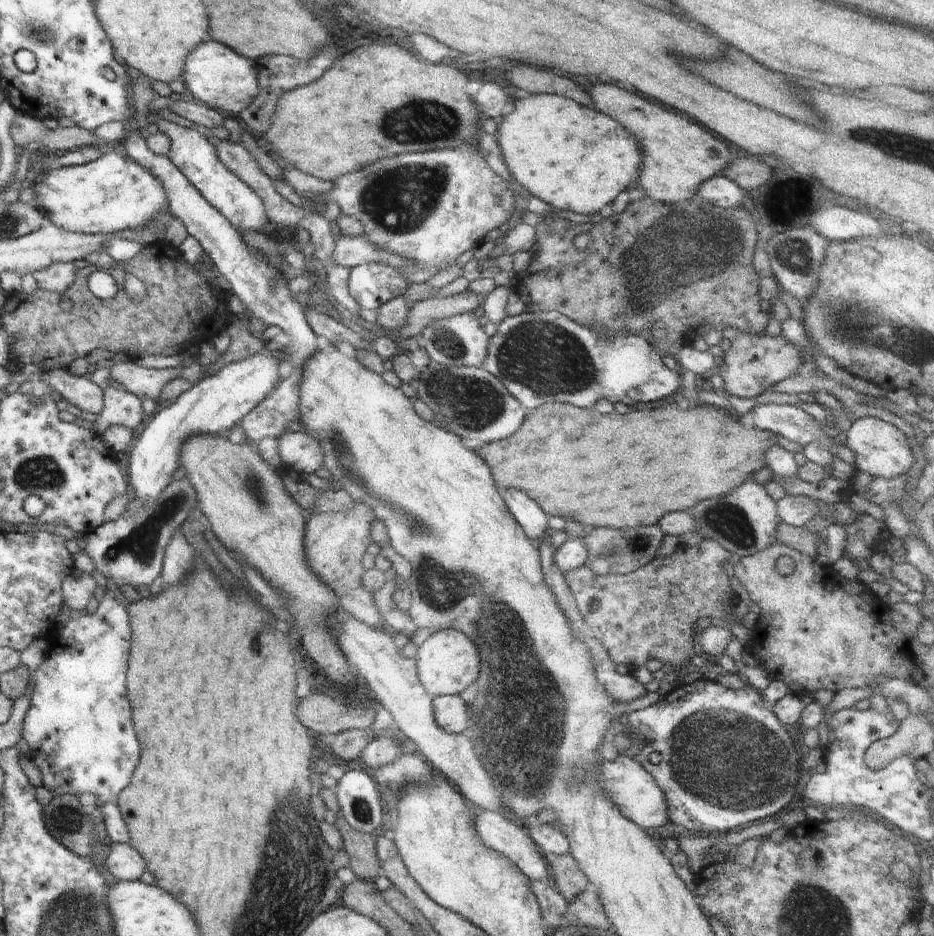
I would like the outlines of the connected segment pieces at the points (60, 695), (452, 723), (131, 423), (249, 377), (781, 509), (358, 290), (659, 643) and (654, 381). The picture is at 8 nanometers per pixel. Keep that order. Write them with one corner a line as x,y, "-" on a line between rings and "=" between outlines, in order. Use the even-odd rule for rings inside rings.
107,591
104,598
98,602
98,608
94,610
94,614
89,616
87,613
72,612
66,625
60,625
54,631
57,635
51,639
51,646
45,652
42,664
38,666
38,670
32,676
34,689
31,694
32,698
30,698
30,710
26,712
26,718
24,718
22,737
30,747
30,757
42,772
44,788
53,791
55,796
63,794
78,796
81,793
90,794
92,792
98,798
100,805
100,802
108,802
110,798
114,798
118,792
122,792
130,784
130,776
132,776
132,772
138,764
138,758
140,758
140,744
138,744
134,728
132,728
132,718
130,718
132,710
130,710
130,702
126,698
126,668
128,668
128,650
130,650
130,622
128,622
126,607
114,599
112,592
=
438,695
432,699
436,724
452,734
467,733
469,705
460,695
=
113,383
103,389
104,408
93,419
100,433
110,426
125,426
130,430
142,424
142,402
135,393
=
265,350
244,360
224,364
220,372
201,378
188,392
180,394
174,404
160,405
148,426
141,430
136,444
127,451
126,469
129,480
132,480
130,499
152,504
173,481
174,473
180,466
180,452
190,436
222,434
239,425
242,418
264,400
279,380
277,360
=
787,494
775,503
781,522
795,527
806,527
806,524
810,524
810,520
814,516
821,514
818,506
810,500
809,496
805,495
793,496
=
368,263
349,269
350,296
358,306
377,310
382,304
404,295
410,283
400,269
=
703,539
698,546
676,547
670,556
658,554
652,562
630,574
594,576
590,570
582,566
566,572
564,578
576,598
576,604
584,622
588,624
592,634
604,644
610,656
620,656
620,662
624,660
622,664
624,666
628,664
627,667
630,668
644,666
646,660
650,658
660,660
665,666
667,664
680,666
682,662
694,656
692,634
694,634
694,623
698,618
723,618
721,621
730,628
732,636
748,649
753,632
743,625
742,620
736,621
720,610
723,600
732,596
729,582
731,567
728,564
728,556
730,552
726,552
718,542
712,544
712,540
=
558,311
524,312
518,316
507,316
498,323
496,334
489,338
487,355
483,366
492,376
504,384
506,390
520,402
526,410
538,408
546,402
570,402
572,406
592,408
598,398
608,402
650,402
672,394
681,386
681,376
676,370
668,369
662,362
662,355
655,351
645,337
612,336
590,330
576,324
564,313

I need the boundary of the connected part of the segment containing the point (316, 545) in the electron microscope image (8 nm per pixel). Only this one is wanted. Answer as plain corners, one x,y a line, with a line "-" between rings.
356,502
350,510
336,512
313,513
306,523
304,534
304,558
308,568
336,594
339,609
348,612
356,620
364,622
374,630
388,629
385,624
374,595
369,593
361,583
365,568
362,565
362,556
370,544
370,522
373,520
372,510

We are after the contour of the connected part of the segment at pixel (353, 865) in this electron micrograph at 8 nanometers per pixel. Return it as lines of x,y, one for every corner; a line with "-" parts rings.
338,812
335,827
343,838
344,850
349,855
349,868
357,876
368,880
375,880
382,875
382,868
377,857
377,842
369,834
358,832
344,820
342,812

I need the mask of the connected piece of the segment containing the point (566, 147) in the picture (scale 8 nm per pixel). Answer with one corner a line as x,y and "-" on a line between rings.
542,93
542,94
526,94
520,99
513,101
509,104
507,111
504,112
503,121
500,126
498,126
498,132
495,134
496,140
500,145
501,152
504,156
504,161
506,162
507,168
512,176
515,178
525,191
528,190
532,196
540,198
540,200
554,206
558,210
572,210
574,213
579,214
596,214
600,212
600,209
611,202
614,202
616,196
618,196
623,190
626,190
627,186
630,186
633,182
637,182
638,174
640,174
640,151
634,136
620,124
616,122
614,118
610,118
607,114
602,114
601,112
596,112
594,108
586,108
570,100
569,98
564,98
560,95

